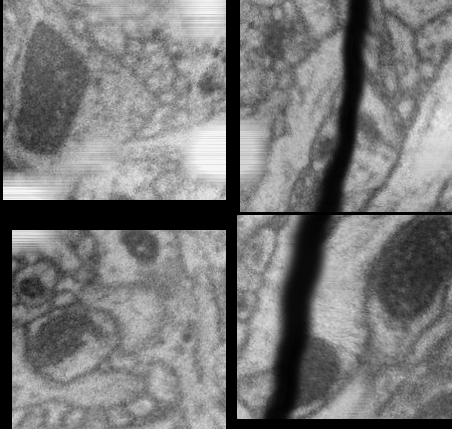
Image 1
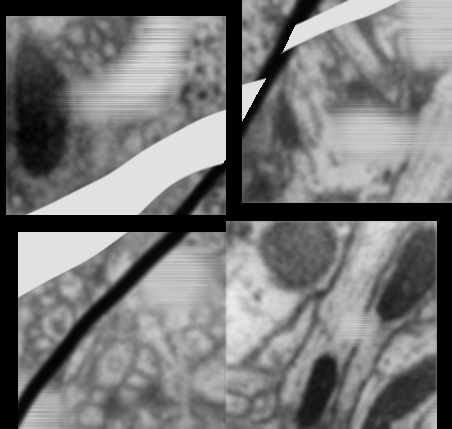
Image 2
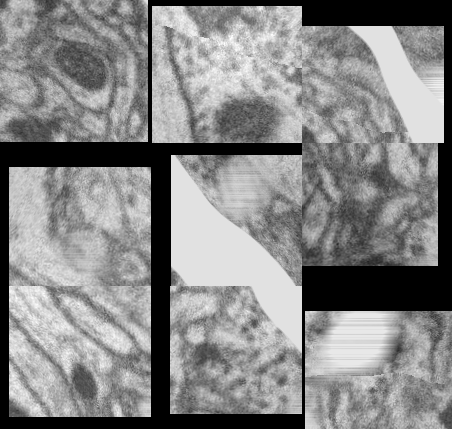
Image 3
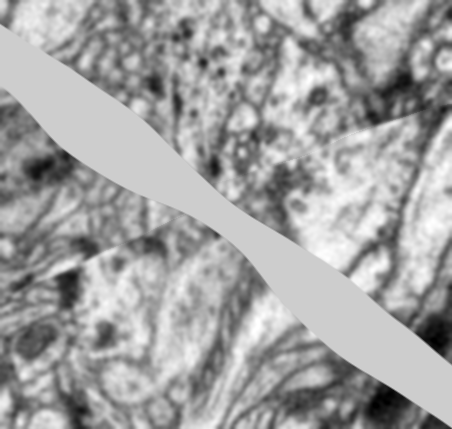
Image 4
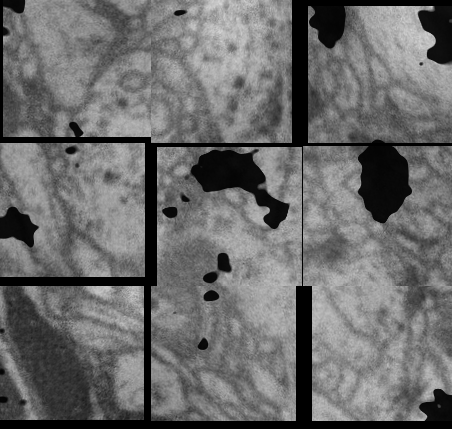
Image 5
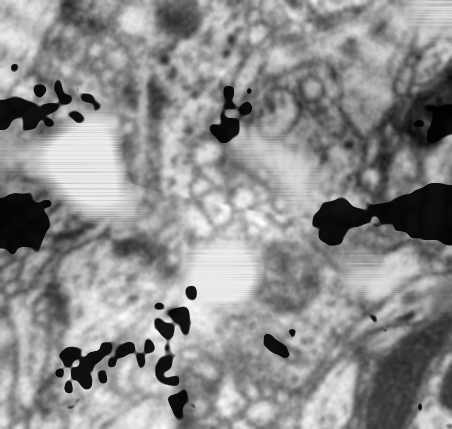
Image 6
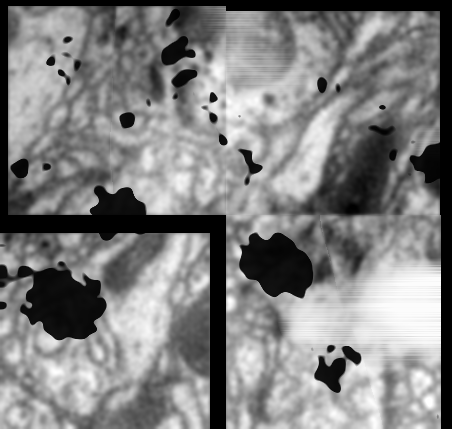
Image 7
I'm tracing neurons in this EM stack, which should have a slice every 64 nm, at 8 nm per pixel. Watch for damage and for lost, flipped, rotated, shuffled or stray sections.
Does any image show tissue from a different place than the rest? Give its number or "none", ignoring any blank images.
none

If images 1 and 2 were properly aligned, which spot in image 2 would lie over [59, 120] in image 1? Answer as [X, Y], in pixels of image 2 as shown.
[55, 147]

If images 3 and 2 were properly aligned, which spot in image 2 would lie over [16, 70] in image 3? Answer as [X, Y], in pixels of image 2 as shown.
[114, 341]

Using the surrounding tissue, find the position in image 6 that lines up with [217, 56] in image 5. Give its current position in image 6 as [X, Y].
[224, 52]

